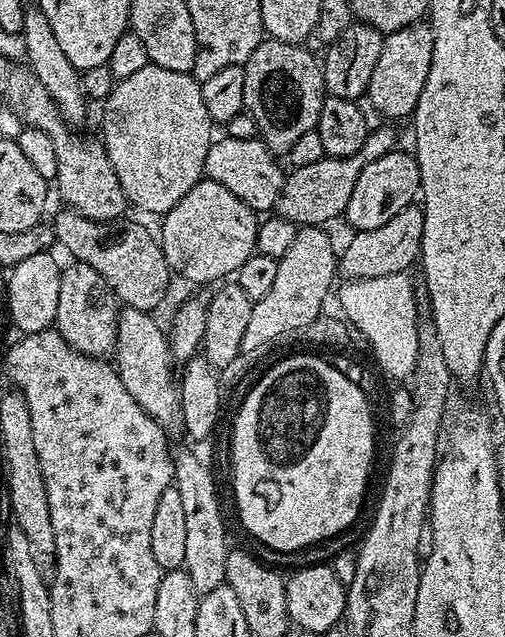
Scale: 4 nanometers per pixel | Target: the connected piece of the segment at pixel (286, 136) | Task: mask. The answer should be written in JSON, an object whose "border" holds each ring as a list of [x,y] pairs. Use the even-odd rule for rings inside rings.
{"border":[[[264,39],[243,66],[245,75],[244,110],[253,115],[257,131],[275,155],[286,155],[300,135],[315,128],[325,96],[323,66],[302,44]]]}

